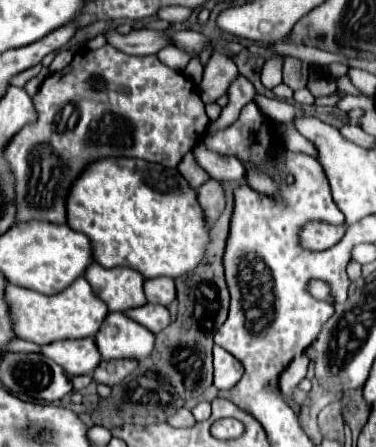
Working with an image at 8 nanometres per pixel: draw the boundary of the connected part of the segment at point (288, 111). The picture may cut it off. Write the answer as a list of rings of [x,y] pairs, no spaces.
[[[257,94],[255,102],[257,102],[257,106],[261,106],[261,112],[271,122],[293,122],[299,114],[303,114],[301,110],[297,110],[289,102],[283,102],[283,100],[277,100],[277,98],[265,98],[265,96]]]

